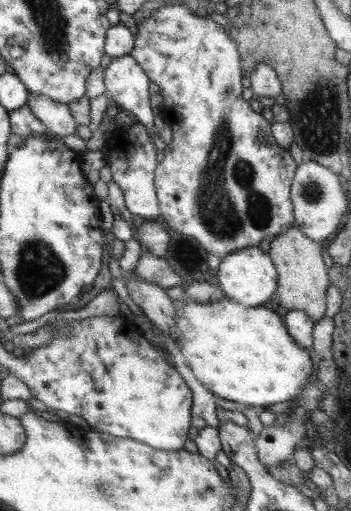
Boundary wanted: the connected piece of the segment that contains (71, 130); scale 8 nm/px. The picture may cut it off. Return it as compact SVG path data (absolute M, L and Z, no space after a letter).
M42 95L30 96L30 104L35 115L50 129L51 134L73 136L79 134L79 122L75 119L69 105L56 102Z

